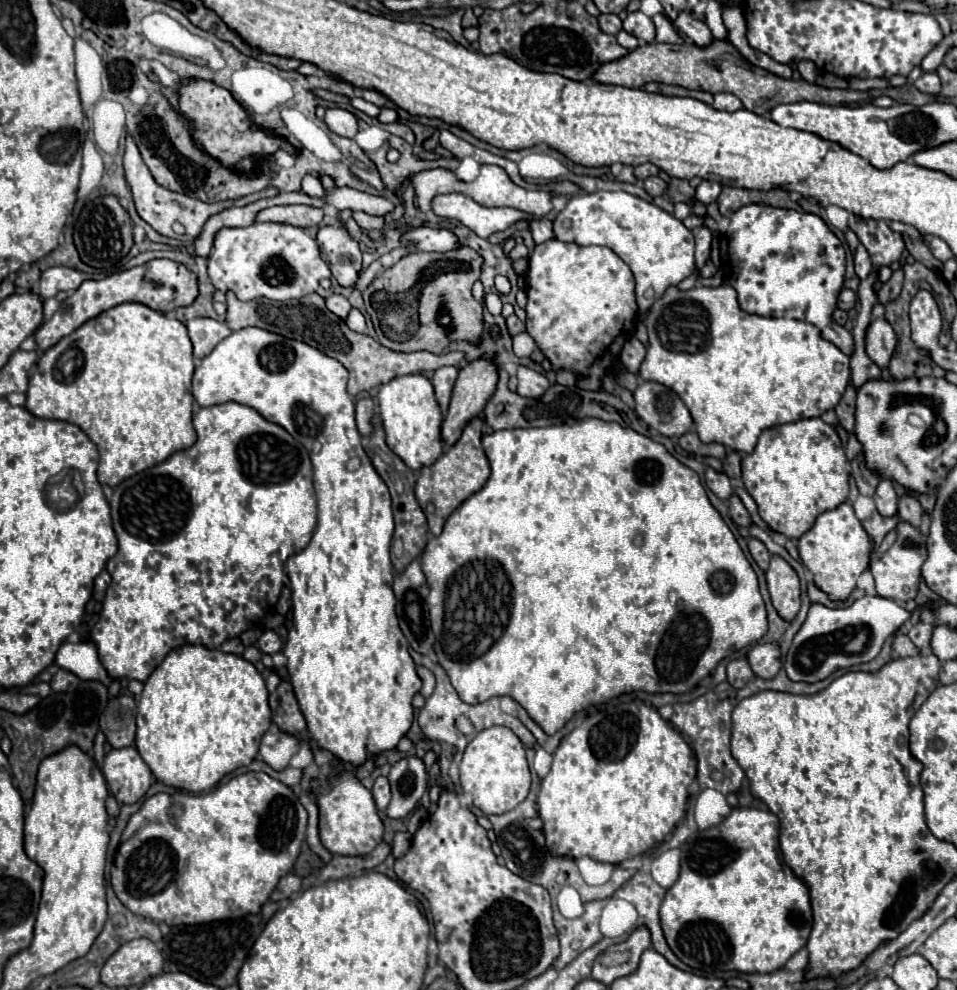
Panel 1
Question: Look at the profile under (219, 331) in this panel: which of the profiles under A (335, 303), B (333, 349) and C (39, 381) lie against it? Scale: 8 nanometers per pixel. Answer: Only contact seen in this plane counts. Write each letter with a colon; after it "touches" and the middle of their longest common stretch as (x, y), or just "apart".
A: apart
B: touches (227, 325)
C: touches (190, 341)

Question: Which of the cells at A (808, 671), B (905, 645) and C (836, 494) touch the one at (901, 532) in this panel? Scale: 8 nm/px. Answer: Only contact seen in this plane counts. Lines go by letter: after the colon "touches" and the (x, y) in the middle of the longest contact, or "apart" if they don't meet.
A: touches (890, 598)
B: apart
C: apart

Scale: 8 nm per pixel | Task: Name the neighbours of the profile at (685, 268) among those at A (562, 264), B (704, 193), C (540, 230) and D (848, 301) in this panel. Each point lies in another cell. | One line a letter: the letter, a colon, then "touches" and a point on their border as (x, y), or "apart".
A: touches (617, 256)
B: apart
C: touches (552, 228)
D: apart

